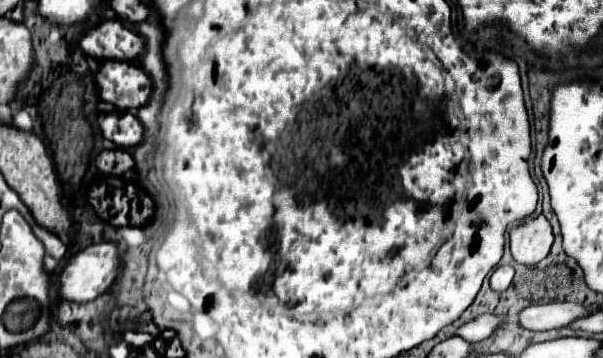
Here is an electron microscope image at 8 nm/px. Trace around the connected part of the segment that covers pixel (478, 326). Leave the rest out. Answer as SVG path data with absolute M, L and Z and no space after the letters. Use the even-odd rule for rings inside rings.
M481 314L475 320L467 322L465 326L461 326L457 330L459 336L463 336L465 340L471 342L481 342L485 338L489 338L499 326L505 324L505 316L497 316L497 314Z

